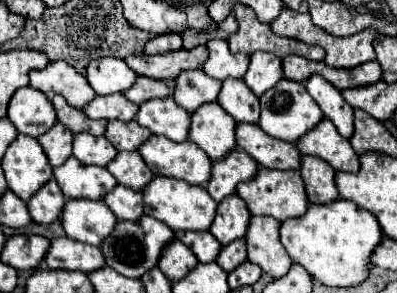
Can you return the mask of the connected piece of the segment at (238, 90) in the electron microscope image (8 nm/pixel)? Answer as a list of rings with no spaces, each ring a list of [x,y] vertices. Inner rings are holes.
[[[225,79],[219,105],[237,123],[257,123],[259,121],[259,97],[245,85],[243,79]]]

